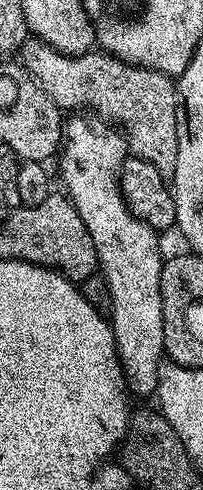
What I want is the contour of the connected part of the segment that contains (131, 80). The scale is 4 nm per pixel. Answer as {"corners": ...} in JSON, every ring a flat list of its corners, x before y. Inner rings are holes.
{"corners":[[36,40,21,47,19,62,62,111,92,112,98,119,116,124,136,157,155,164,161,174,172,175,175,156,179,156,177,83,174,79,158,70,127,64,114,54,90,52,83,56,67,56]]}

